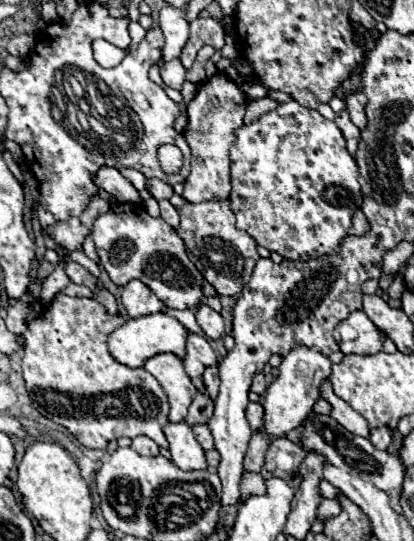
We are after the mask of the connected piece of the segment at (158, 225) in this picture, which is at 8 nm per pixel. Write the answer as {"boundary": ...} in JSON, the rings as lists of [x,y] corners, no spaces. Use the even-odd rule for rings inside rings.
{"boundary":[[[118,204],[106,214],[100,214],[92,224],[90,236],[96,244],[100,264],[114,284],[126,286],[138,278],[168,308],[194,310],[200,304],[204,278],[186,256],[182,238],[162,218],[152,218],[142,204]]]}

